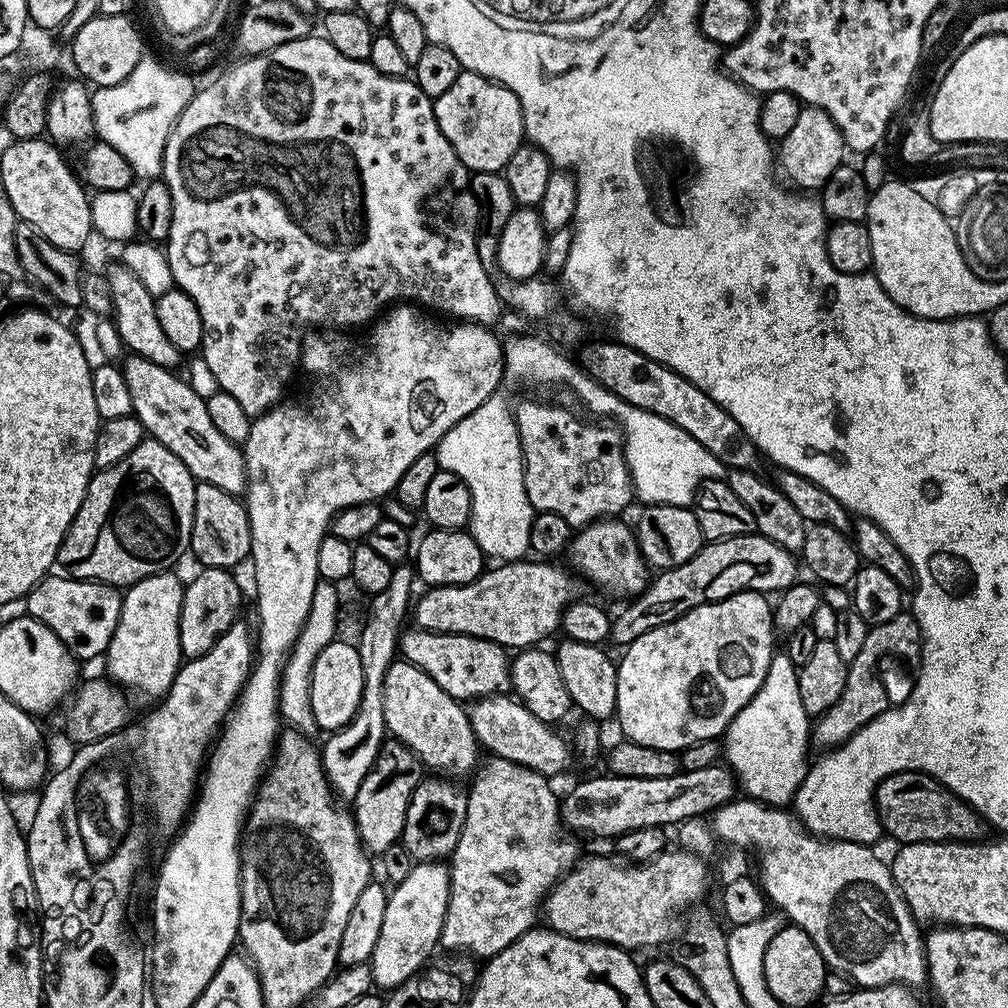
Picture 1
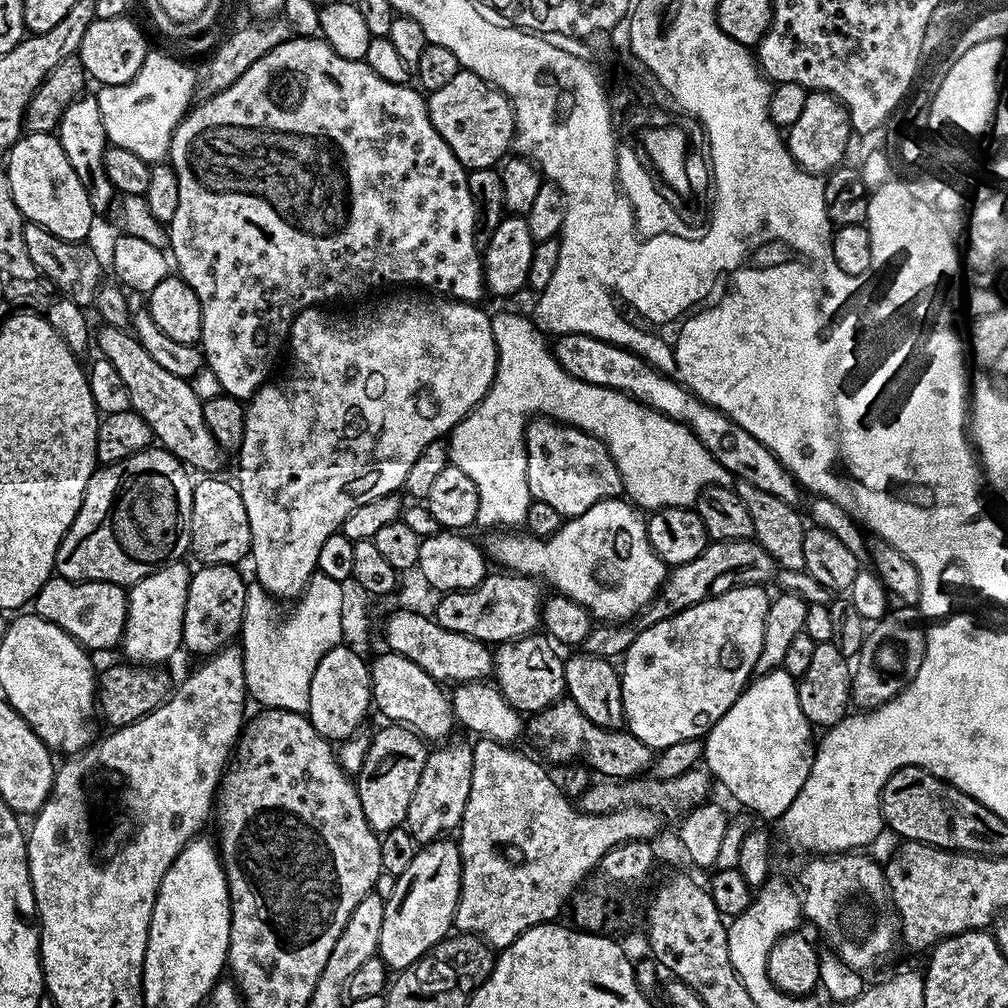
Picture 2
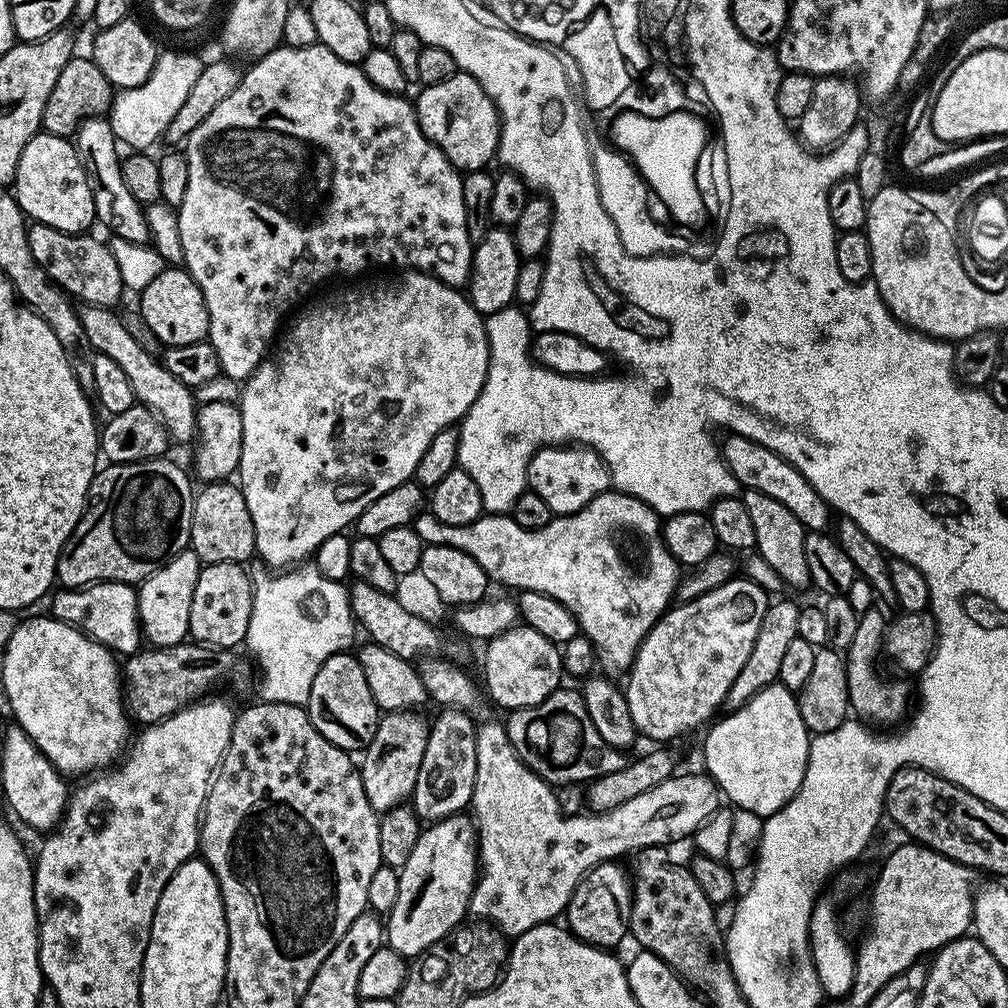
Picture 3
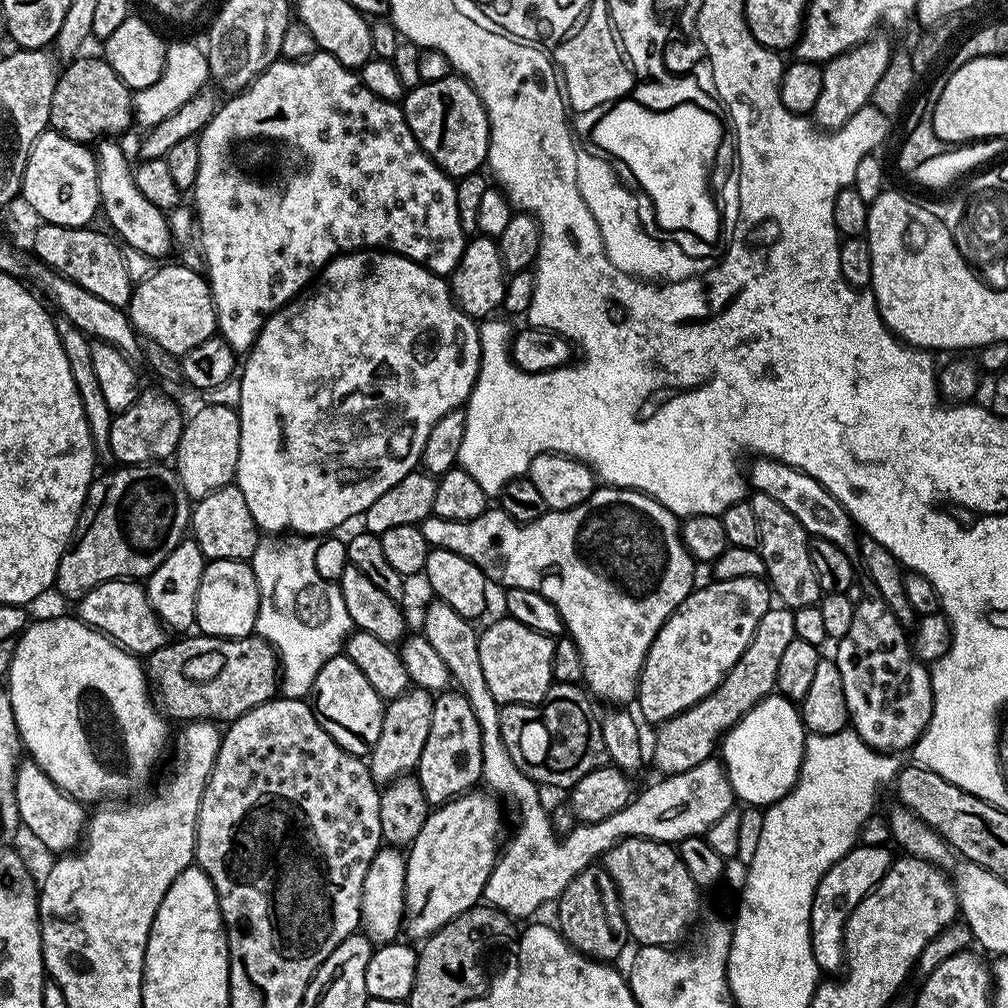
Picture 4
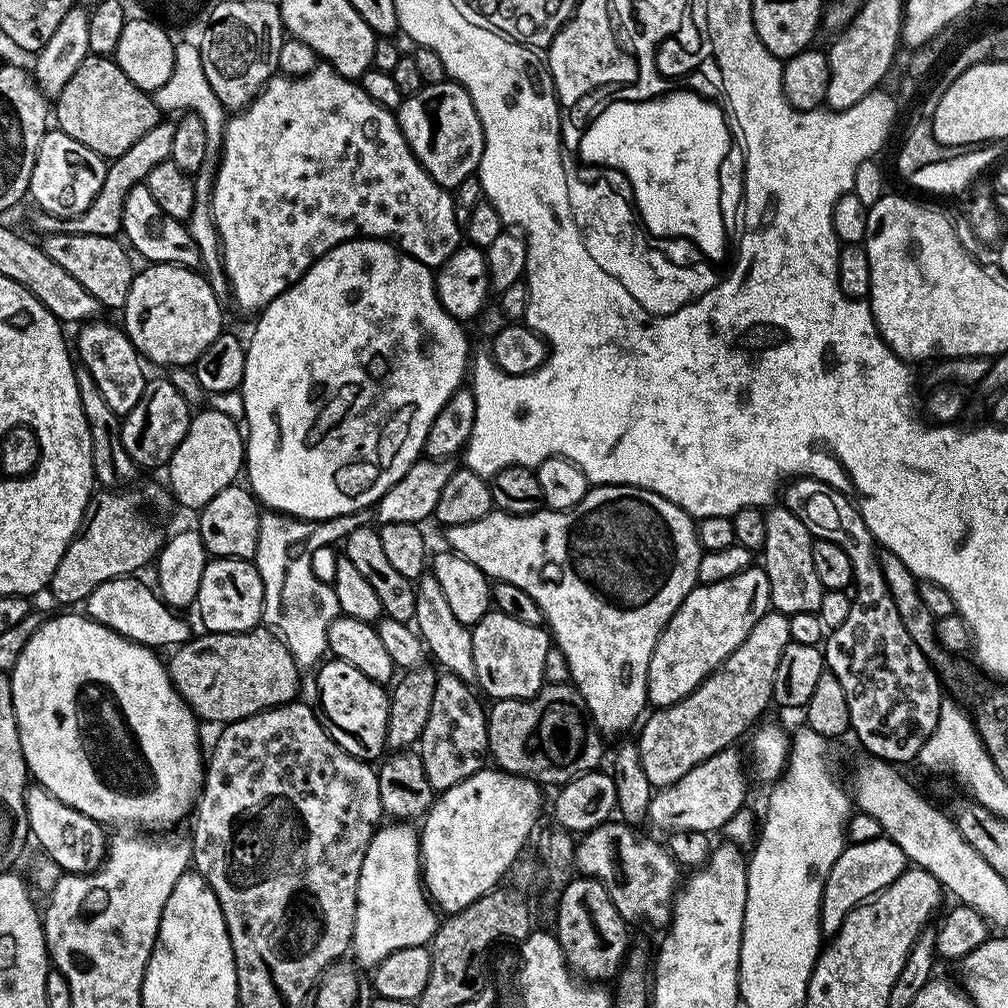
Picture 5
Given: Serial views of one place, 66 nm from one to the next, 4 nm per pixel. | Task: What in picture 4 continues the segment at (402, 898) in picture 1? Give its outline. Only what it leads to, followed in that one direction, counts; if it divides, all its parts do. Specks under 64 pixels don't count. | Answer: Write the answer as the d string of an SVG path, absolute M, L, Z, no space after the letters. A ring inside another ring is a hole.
M473 790L462 796L433 807L425 820L425 825L414 838L406 852L406 882L404 883L404 918L403 931L408 932L407 939L423 942L439 928L446 926L458 914L477 907L484 895L484 887L496 865L496 857L502 851L500 827L504 820L500 817L501 805L487 791Z

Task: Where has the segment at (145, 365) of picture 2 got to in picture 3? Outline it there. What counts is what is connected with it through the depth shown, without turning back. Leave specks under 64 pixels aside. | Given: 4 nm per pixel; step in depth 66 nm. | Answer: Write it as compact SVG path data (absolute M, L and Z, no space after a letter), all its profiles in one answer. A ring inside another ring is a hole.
M93 304L79 309L82 318L82 326L86 326L86 338L90 338L90 346L93 353L114 358L126 378L130 378L130 386L134 390L137 401L151 410L158 419L164 421L164 429L173 441L191 441L196 435L196 410L197 402L193 389L187 388L170 370L164 368L163 363L157 357L146 354L138 342L134 342L133 336L122 326L119 315L111 308L99 308Z

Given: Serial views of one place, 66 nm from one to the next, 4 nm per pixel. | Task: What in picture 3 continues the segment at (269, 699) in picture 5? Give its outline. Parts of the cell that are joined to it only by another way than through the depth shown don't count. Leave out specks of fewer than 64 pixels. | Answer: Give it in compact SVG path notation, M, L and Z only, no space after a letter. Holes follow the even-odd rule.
M185 642L175 644L169 648L149 647L147 650L135 652L133 656L127 657L122 664L122 688L126 693L126 707L133 721L141 720L141 725L147 726L157 724L167 716L172 716L180 708L187 704L194 704L197 700L207 697L213 691L215 684L223 680L229 680L238 691L244 692L254 684L254 668L247 659L236 656L235 651L210 648L207 644Z

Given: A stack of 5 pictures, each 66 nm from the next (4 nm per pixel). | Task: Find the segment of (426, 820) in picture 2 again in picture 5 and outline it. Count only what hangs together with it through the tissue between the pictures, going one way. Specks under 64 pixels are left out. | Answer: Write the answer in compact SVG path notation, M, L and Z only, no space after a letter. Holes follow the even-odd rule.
M441 671L437 675L434 702L430 702L430 718L426 718L426 730L422 730L418 741L418 753L421 756L422 765L425 767L426 778L429 779L430 786L437 793L445 792L450 786L470 778L470 774L479 772L481 768L485 767L486 757L489 755L488 713L486 704L483 702L485 703L469 681L458 678L452 672Z

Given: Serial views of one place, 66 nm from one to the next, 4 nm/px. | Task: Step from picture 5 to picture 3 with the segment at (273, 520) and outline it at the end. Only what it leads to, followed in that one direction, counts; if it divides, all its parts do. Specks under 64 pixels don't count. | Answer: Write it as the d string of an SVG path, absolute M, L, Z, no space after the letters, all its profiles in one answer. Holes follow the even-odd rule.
M301 562L291 570L276 571L267 566L259 567L256 569L253 567L250 572L252 578L252 609L250 610L250 626L248 627L248 639L246 641L246 648L252 651L253 657L251 656L251 659L258 669L259 699L270 704L300 704L301 702L307 702L310 698L310 686L314 686L314 677L317 676L318 670L322 670L326 658L330 658L336 652L348 652L351 649L352 639L355 638L356 632L358 636L358 625L353 617L350 598L348 597L349 589L341 581L322 576L319 570L316 569L315 563L312 562Z

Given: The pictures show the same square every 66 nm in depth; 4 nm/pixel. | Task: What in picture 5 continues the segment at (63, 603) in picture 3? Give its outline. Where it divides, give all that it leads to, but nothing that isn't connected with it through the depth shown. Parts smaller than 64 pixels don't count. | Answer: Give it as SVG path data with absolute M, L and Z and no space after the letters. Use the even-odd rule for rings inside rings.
M135 575L119 576L110 582L102 582L98 590L88 595L86 601L86 615L91 620L96 620L102 626L114 630L120 636L133 640L153 650L160 648L171 649L190 639L188 624L183 620L183 615L177 614L160 599L160 593L151 583L143 584L136 580Z

